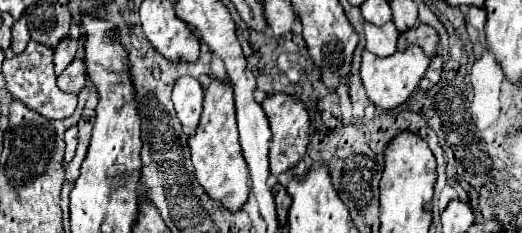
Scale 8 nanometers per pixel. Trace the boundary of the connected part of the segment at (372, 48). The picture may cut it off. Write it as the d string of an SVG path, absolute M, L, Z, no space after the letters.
M387 22L385 26L371 26L365 24L365 36L367 36L367 50L375 56L391 56L397 50L397 38L399 32L393 22Z

